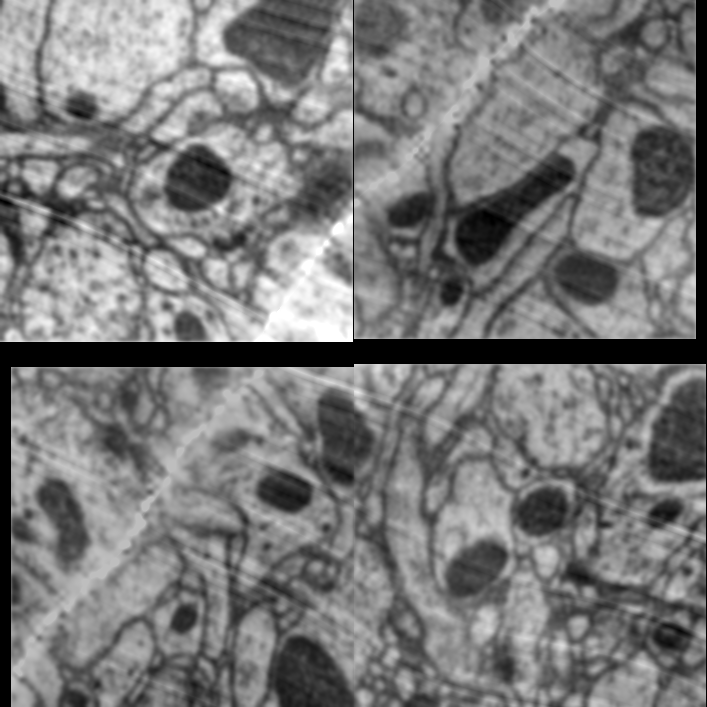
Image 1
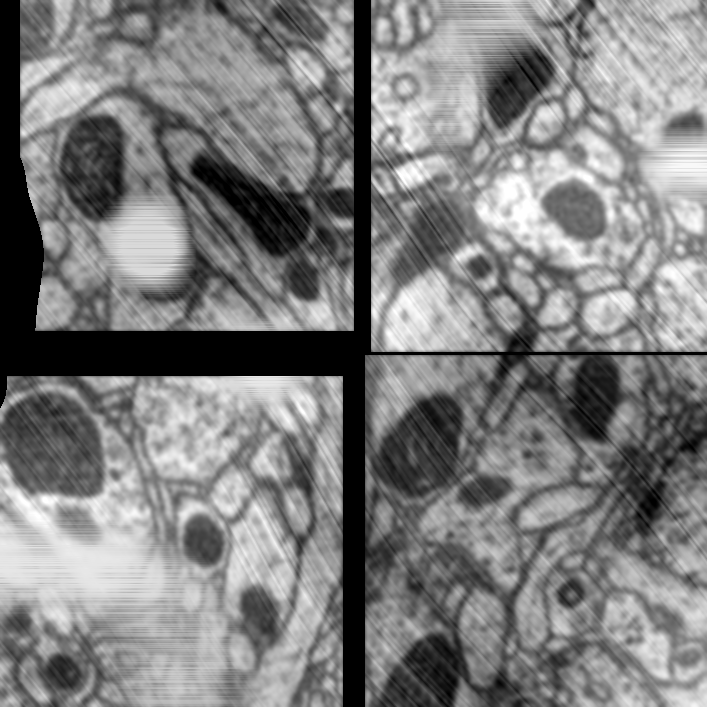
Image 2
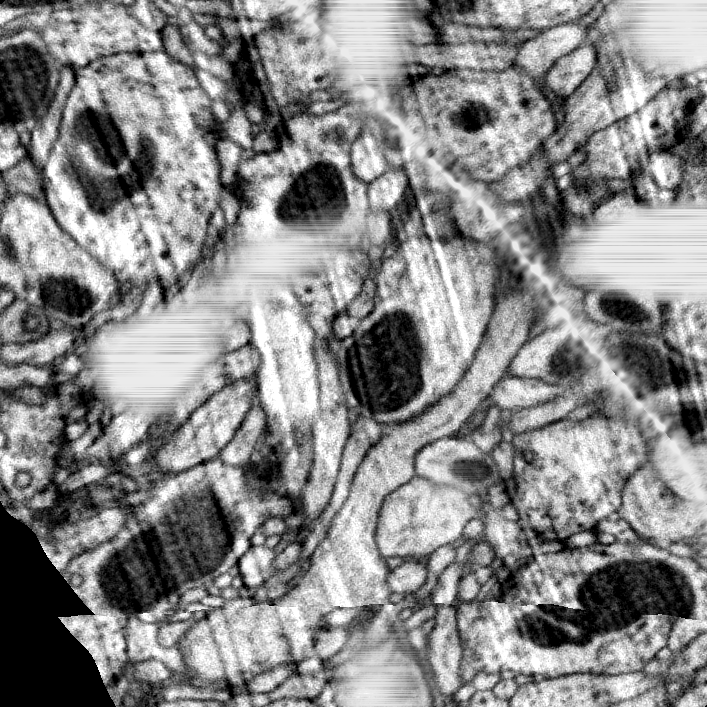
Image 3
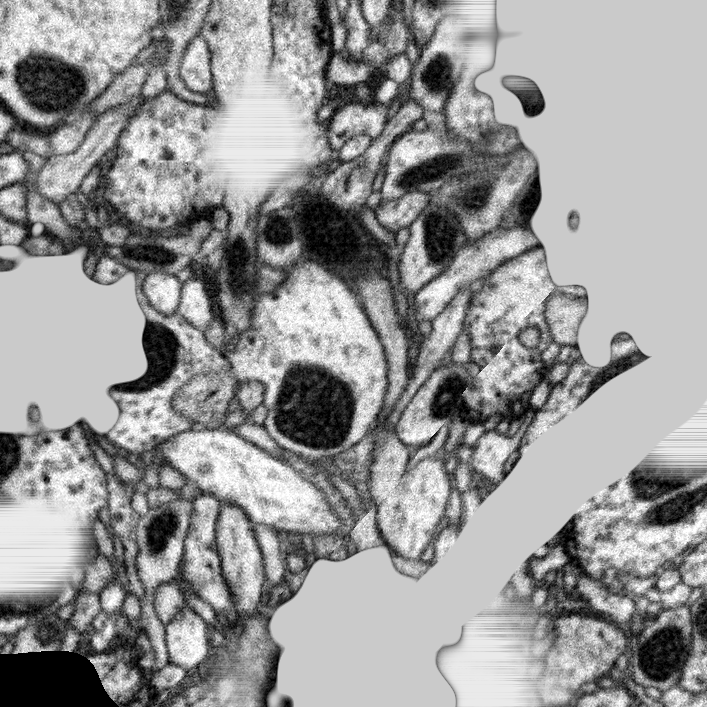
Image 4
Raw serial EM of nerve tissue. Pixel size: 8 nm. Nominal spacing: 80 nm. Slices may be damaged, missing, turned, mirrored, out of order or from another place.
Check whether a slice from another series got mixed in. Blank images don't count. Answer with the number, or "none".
none

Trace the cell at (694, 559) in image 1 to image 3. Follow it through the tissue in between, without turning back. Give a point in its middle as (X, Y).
(484, 706)

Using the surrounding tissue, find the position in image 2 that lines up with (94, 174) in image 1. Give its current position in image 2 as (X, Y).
(681, 213)

